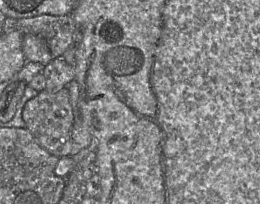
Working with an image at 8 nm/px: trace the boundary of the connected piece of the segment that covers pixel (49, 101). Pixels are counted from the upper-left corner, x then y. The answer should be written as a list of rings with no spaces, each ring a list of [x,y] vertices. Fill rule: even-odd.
[[[67,87],[58,91],[43,90],[37,96],[28,100],[22,111],[26,129],[32,134],[39,145],[56,157],[71,156],[73,141],[71,131],[74,123],[74,113],[70,103]]]

